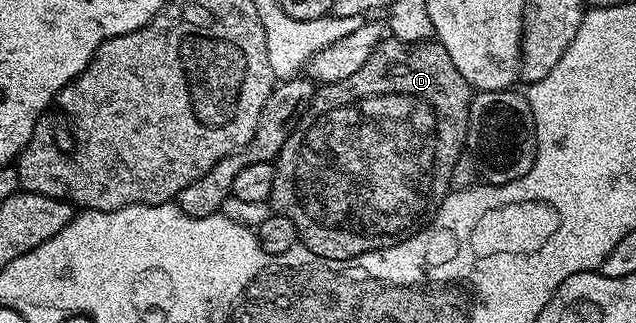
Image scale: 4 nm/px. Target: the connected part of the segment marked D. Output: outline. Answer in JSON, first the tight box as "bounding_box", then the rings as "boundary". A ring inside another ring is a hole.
{"bounding_box":[269,40,471,259],"boundary":[[[382,40],[377,50],[351,75],[351,79],[343,79],[339,83],[321,85],[313,94],[313,101],[307,111],[299,119],[299,123],[291,131],[287,143],[283,143],[283,151],[279,151],[273,166],[274,186],[271,187],[269,204],[272,212],[283,215],[295,223],[298,234],[303,238],[304,244],[315,255],[327,259],[351,259],[376,249],[385,249],[388,245],[397,245],[424,229],[437,209],[443,203],[445,196],[451,191],[451,167],[455,167],[455,159],[466,148],[465,136],[469,122],[469,102],[471,100],[471,87],[463,75],[459,75],[459,67],[451,63],[451,55],[447,55],[445,48],[436,40],[420,41],[417,45],[394,41]]]}

